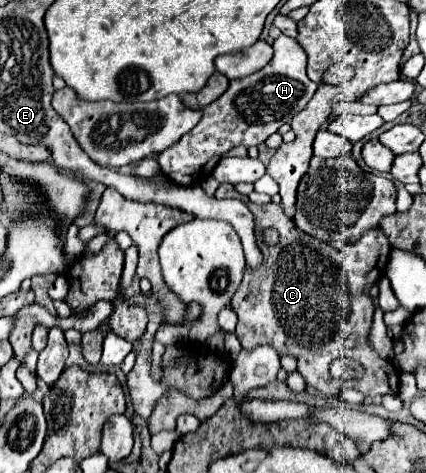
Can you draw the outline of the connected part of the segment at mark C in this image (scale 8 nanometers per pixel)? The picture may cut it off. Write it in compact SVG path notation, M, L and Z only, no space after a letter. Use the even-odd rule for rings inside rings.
M221 184L215 192L215 196L221 198L241 198L241 202L247 204L255 218L255 228L265 230L265 228L275 228L279 230L279 244L273 248L263 246L263 262L253 270L253 274L243 274L243 282L235 296L229 302L229 308L239 316L237 324L237 338L245 350L253 350L257 346L273 346L281 356L293 356L297 360L297 372L305 378L305 382L313 388L319 390L321 396L325 398L337 398L341 386L337 386L337 380L331 378L329 374L329 364L337 358L343 356L345 350L345 338L369 338L371 332L371 322L373 322L373 302L367 298L367 288L375 280L379 280L387 268L389 262L389 242L385 234L379 228L373 228L365 232L355 244L345 244L341 250L335 250L329 244L319 242L317 238L311 238L309 234L303 234L297 230L293 220L285 218L281 214L279 204L253 204L248 198L235 192L231 184ZM315 350L329 350L329 360L315 360Z

